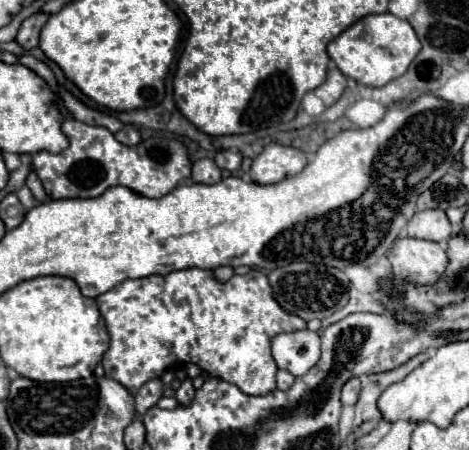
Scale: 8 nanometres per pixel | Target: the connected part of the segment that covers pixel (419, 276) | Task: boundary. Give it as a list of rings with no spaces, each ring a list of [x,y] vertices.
[[[399,239],[387,257],[395,277],[415,287],[435,285],[449,263],[447,251],[439,243],[421,239]]]

